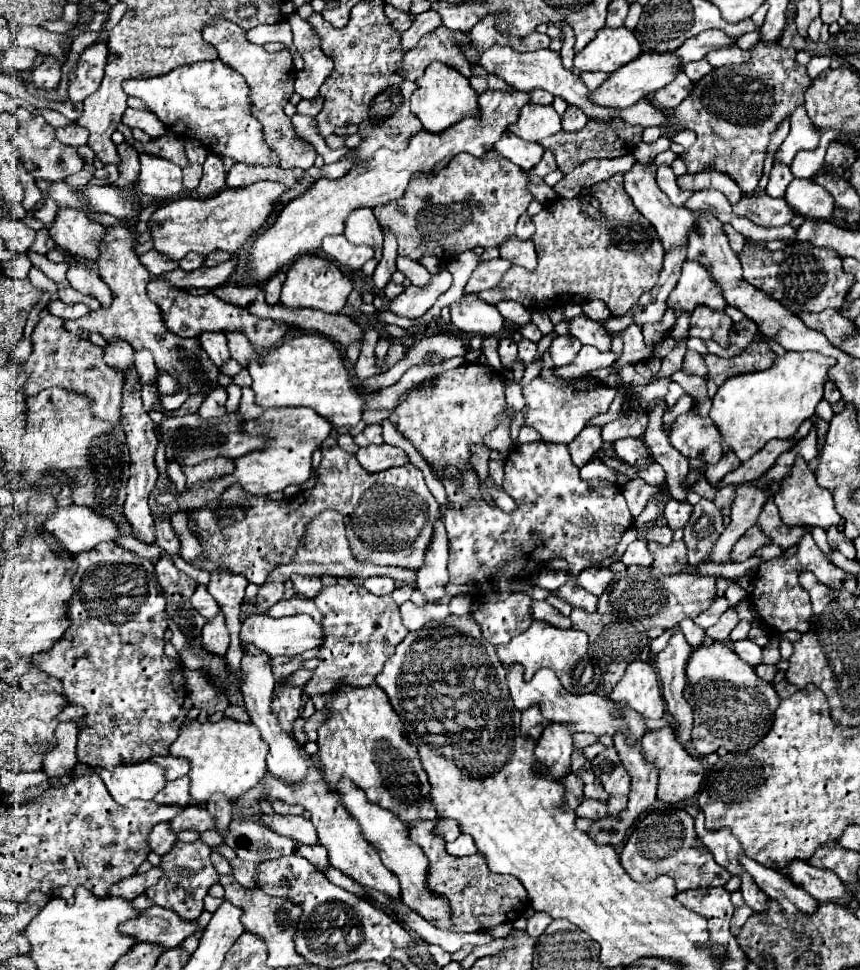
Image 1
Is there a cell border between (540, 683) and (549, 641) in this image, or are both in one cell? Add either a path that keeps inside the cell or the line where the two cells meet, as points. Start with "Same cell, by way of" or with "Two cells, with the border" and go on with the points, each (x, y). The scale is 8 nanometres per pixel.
Two cells, with the border (507, 665), (518, 664), (523, 666), (524, 678), (526, 680), (530, 680), (540, 668), (552, 669), (561, 680), (562, 686), (567, 691), (578, 695)

